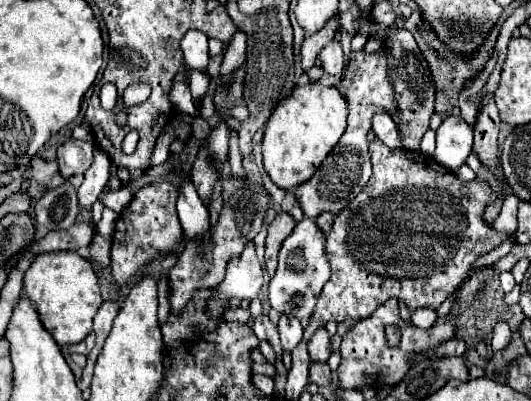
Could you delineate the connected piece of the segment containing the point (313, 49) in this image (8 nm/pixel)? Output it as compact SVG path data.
M330 20L322 30L318 30L316 34L312 34L308 38L304 38L302 48L300 48L300 64L302 64L304 72L308 72L314 66L320 50L330 42L330 38L334 36L336 28L338 28L338 24L334 20Z

